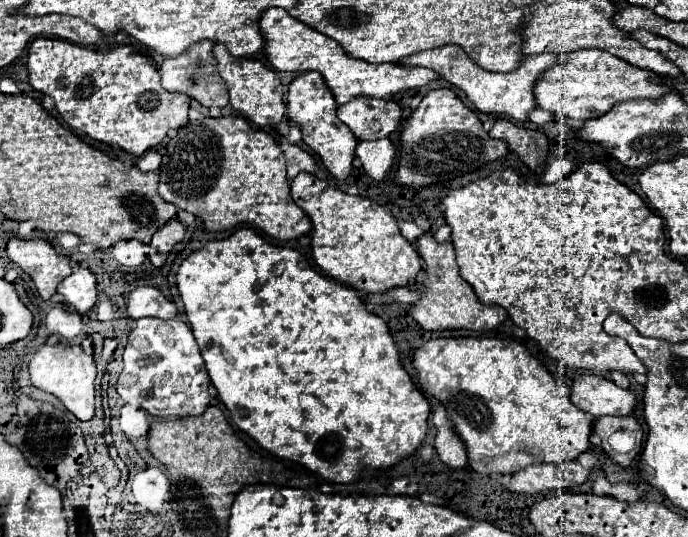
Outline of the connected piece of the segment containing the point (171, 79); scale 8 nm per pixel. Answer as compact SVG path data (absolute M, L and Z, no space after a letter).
M200 41L200 43L190 45L182 55L164 59L164 63L160 67L162 87L166 91L186 93L188 97L196 99L198 103L202 103L206 107L214 107L214 105L224 107L224 105L228 105L228 91L226 91L226 85L222 83L222 77L218 75L216 67L214 67L212 47L214 47L212 41Z

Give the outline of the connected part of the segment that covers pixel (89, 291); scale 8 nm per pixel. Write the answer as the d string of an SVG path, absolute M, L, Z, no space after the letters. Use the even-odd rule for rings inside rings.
M76 267L74 273L58 285L58 293L64 295L64 301L78 313L86 313L96 303L96 277L90 269Z

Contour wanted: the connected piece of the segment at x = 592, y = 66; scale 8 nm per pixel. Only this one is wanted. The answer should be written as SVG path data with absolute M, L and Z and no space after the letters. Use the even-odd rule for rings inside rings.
M574 51L564 55L566 61L554 65L546 71L538 83L534 85L536 103L540 109L548 109L572 119L590 121L602 117L614 105L630 99L660 99L666 93L672 93L670 83L662 75L654 75L654 71L642 71L638 67L630 67L630 63L622 63L608 51Z

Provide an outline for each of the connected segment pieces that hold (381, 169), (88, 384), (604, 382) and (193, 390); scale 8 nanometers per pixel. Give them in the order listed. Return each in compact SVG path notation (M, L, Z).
M382 137L376 141L360 141L356 147L356 155L362 161L362 169L374 181L386 179L396 159L396 143L390 137Z
M42 345L28 365L30 381L34 387L56 395L62 405L74 413L80 421L88 421L94 417L94 379L96 379L96 365L90 355L86 355L78 345Z
M580 373L570 385L570 399L582 411L600 415L630 415L636 403L636 397L630 389L618 387L614 381L594 375Z
M138 319L124 349L124 369L118 379L118 393L154 417L202 415L210 405L210 377L200 347L188 323L180 319Z

